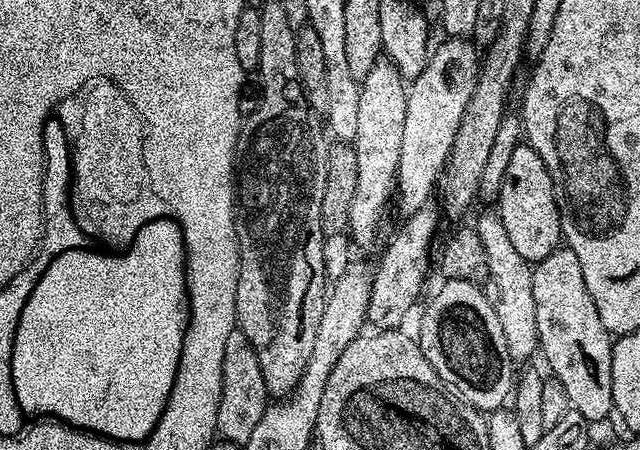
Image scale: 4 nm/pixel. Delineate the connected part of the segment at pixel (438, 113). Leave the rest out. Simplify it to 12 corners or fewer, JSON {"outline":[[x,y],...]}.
{"outline":[[444,41],[407,88],[395,175],[417,214],[447,165],[480,49]]}

